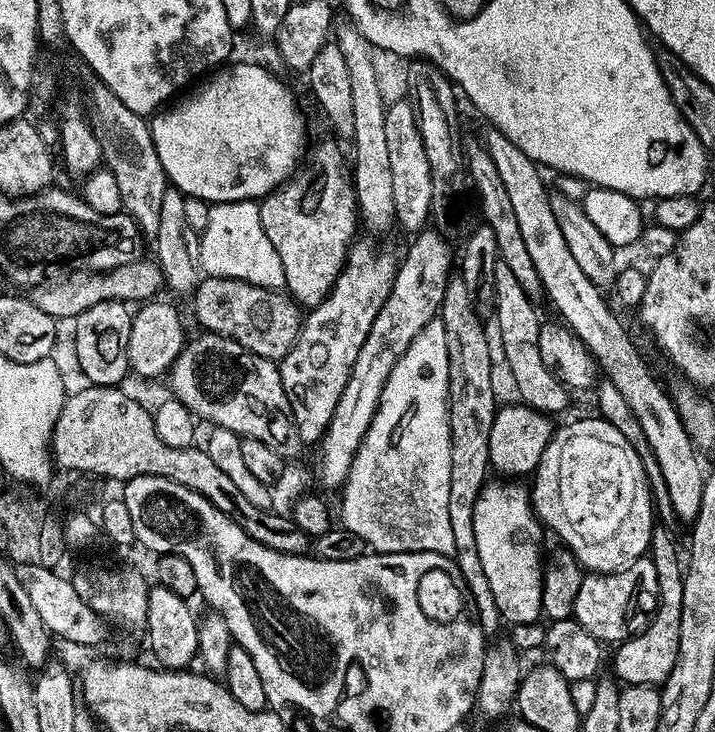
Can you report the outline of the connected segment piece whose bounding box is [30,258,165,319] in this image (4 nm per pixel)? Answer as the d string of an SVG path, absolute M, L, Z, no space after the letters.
M144 259L131 260L109 272L75 272L72 276L65 276L62 280L39 284L37 288L31 289L31 302L43 313L60 319L78 317L86 310L90 310L90 306L96 306L98 302L106 300L151 301L157 295L155 292L165 287L165 280L156 260Z

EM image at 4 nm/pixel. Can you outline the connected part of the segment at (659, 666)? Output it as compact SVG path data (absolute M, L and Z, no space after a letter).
M660 522L652 525L652 542L650 555L654 562L654 570L658 570L658 590L660 600L656 603L656 611L652 620L636 636L623 641L615 649L616 657L612 660L612 668L616 671L615 679L629 684L663 685L664 679L674 670L674 662L678 662L678 638L682 626L682 590L684 589L685 569L682 567L682 556L676 553L676 540Z

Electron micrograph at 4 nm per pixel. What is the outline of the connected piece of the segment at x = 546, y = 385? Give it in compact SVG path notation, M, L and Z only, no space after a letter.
M505 271L496 278L496 328L500 331L500 344L504 347L504 360L512 371L512 380L516 383L516 392L523 403L545 414L557 414L568 404L569 389L557 380L554 373L542 362L538 354L538 334L542 317L536 313L534 305L528 301L525 285L520 284L514 274Z

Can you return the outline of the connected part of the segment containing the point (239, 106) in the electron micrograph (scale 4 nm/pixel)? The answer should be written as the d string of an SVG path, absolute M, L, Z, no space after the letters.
M238 62L229 66L219 69L210 78L212 80L172 110L159 111L149 123L152 141L169 183L187 197L205 200L209 204L259 201L296 171L306 152L304 120L296 113L287 88L278 80L280 78L260 62Z

